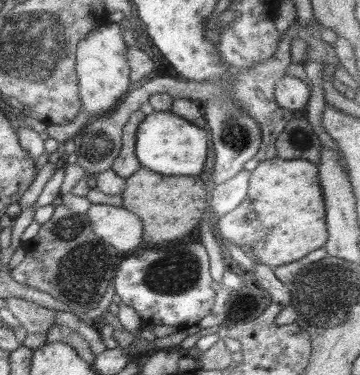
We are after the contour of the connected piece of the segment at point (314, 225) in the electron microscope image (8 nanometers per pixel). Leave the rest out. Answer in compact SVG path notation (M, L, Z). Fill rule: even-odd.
M276 156L259 161L251 172L248 196L226 217L219 218L215 226L220 230L220 238L242 246L244 252L252 248L252 259L272 268L298 261L312 250L324 247L329 234L317 164L301 158L286 160ZM248 212L256 212L256 217L246 220Z

